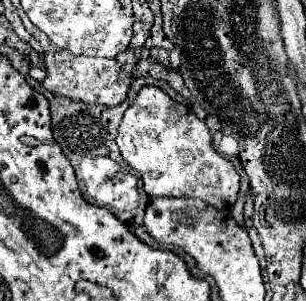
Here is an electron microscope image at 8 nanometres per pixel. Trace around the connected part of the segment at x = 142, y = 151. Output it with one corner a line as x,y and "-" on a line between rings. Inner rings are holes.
143,86
125,110
115,142
123,160
141,174
149,196
203,198
215,208
231,208
237,200
239,180
235,166
213,148
209,128
187,104
169,98
157,86

